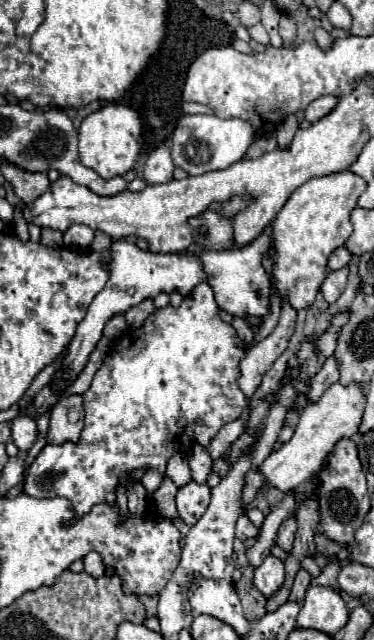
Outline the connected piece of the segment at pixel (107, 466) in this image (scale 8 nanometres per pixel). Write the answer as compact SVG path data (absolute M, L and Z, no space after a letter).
M206 281L198 283L190 295L182 299L180 307L166 305L154 309L142 327L128 329L118 339L102 367L96 371L90 389L84 393L88 417L80 439L76 443L66 441L62 445L46 445L30 465L22 493L30 497L64 497L72 505L74 519L90 513L98 503L116 505L120 475L128 475L136 469L158 469L164 475L166 463L176 451L188 451L194 443L206 449L222 425L242 417L248 399L238 387L238 363L244 355L246 349L242 339L232 325L220 319L212 287Z

